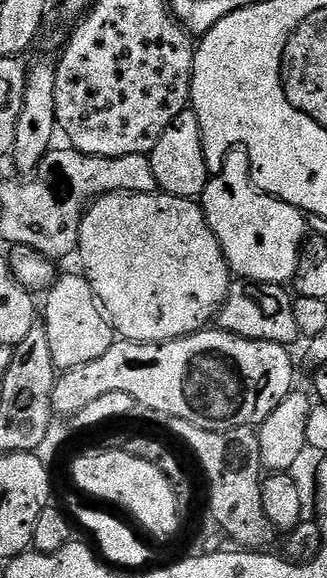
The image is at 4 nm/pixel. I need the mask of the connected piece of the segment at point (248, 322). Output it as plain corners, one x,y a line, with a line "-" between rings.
236,281
228,288
228,295
220,305
218,312
219,330
229,331
231,335
241,335
243,339
257,339
258,341
270,341
283,345
291,345
298,339
300,330
298,321
294,321
294,299
287,286
279,283
249,283

